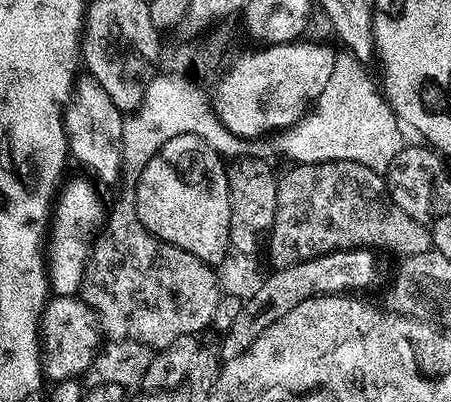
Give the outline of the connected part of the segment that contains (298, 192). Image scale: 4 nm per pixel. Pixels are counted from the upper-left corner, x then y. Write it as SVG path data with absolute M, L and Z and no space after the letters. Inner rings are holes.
M332 160L331 162L323 162L322 164L298 164L292 165L286 176L282 175L277 181L277 217L273 220L271 229L271 241L273 240L269 250L273 254L274 269L286 268L292 264L298 264L301 260L310 260L316 256L322 256L328 252L338 252L339 250L347 250L348 248L372 248L374 250L382 250L386 248L389 252L401 252L402 257L423 254L433 248L433 234L428 223L411 218L411 214L407 214L407 210L403 210L389 196L387 180L382 173L371 170L367 166L363 166L359 162L343 162L342 160Z

